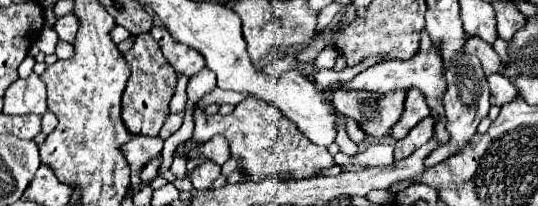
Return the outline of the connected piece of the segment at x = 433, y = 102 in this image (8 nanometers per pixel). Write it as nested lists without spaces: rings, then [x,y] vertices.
[[[434,44],[430,46],[430,50],[426,54],[418,52],[418,54],[414,54],[414,58],[408,58],[408,60],[386,60],[382,64],[376,64],[372,68],[364,70],[362,74],[358,74],[348,84],[344,84],[344,88],[368,90],[368,92],[394,92],[394,90],[418,88],[418,90],[422,90],[422,94],[426,98],[430,114],[436,118],[436,130],[434,130],[436,146],[444,146],[450,140],[450,134],[446,134],[446,116],[444,116],[444,106],[442,106],[442,96],[446,92],[446,80],[442,74],[442,58],[438,58],[438,50],[434,50]]]

